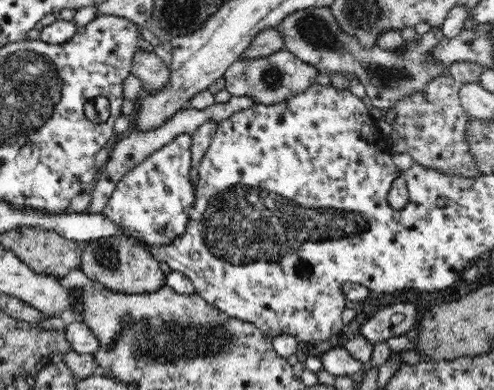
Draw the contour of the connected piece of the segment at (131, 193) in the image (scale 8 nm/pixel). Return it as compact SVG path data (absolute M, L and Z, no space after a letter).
M181 134L120 179L103 214L124 227L131 236L142 238L151 246L170 244L184 232L195 206L194 188L190 185L190 161L191 135Z

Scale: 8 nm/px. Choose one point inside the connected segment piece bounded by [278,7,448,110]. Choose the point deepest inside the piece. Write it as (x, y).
(313, 35)

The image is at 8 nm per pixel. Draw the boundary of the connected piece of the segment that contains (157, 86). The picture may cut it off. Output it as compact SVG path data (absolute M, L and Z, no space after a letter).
M138 51L134 54L131 74L137 76L142 81L142 86L149 94L154 94L170 82L170 67L156 56L155 53L142 53Z

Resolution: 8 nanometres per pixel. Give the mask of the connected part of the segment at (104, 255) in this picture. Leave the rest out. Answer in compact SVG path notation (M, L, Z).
M109 237L88 241L83 250L80 268L91 282L120 294L152 293L162 287L160 263L152 255L126 238Z

